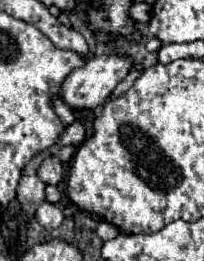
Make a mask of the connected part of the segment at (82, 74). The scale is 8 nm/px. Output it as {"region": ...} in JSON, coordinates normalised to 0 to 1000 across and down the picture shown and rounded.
{"region":[[[623,207],[456,215],[319,299],[299,368],[348,414],[466,414],[534,375],[642,261],[652,238]]]}

